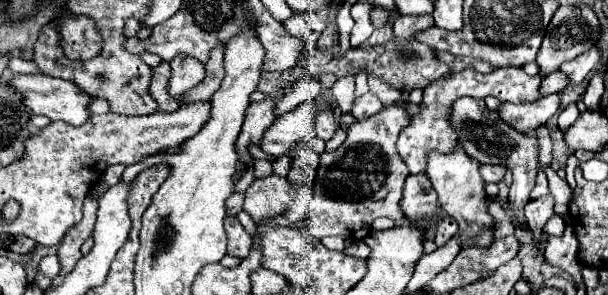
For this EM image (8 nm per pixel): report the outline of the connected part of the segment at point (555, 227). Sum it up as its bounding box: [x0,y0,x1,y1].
[545,214,565,236]

